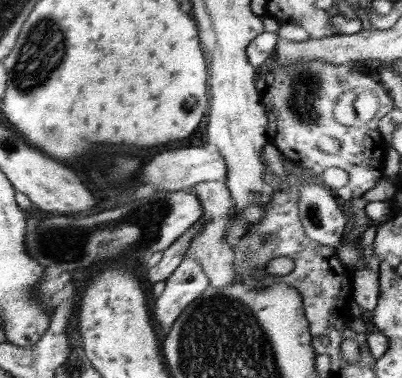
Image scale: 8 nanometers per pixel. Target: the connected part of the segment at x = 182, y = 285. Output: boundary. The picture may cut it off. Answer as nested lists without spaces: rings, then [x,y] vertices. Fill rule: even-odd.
[[[184,257],[181,265],[165,280],[165,289],[156,299],[152,311],[157,331],[167,332],[183,310],[201,297],[210,285],[195,259]]]

